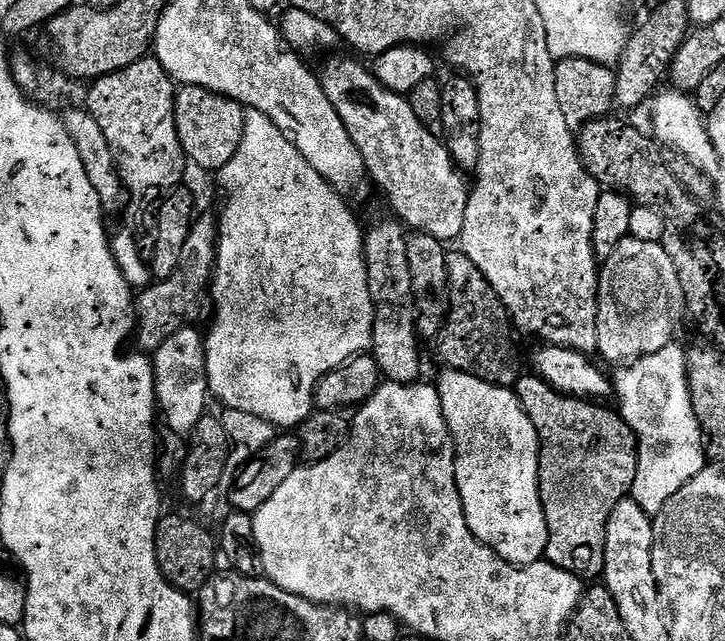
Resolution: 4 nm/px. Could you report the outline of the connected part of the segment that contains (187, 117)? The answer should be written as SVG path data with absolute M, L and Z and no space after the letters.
M184 86L176 92L176 129L185 157L212 174L234 158L244 133L245 109L236 100L211 92L209 88Z

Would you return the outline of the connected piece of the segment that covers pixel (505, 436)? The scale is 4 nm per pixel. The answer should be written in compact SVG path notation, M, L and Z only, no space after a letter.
M445 367L443 371L436 389L442 398L442 410L448 423L450 444L454 449L458 494L462 498L470 530L506 562L517 566L541 563L545 559L548 531L538 482L540 443L524 403L512 388L501 388L474 374L459 372L450 367Z

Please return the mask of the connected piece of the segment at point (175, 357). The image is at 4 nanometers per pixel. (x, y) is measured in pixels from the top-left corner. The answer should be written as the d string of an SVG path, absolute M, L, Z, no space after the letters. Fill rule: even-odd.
M195 327L180 328L162 346L152 360L152 369L156 374L156 402L162 413L162 420L176 436L191 437L198 422L209 411L210 389L208 387L208 367L204 352L205 337L195 332Z

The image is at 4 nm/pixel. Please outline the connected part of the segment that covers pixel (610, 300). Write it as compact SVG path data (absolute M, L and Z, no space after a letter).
M628 235L618 242L614 254L607 257L600 274L600 290L596 294L596 347L613 366L629 365L646 355L662 350L673 343L676 332L676 307L681 307L678 270L661 242L642 242L642 238Z

